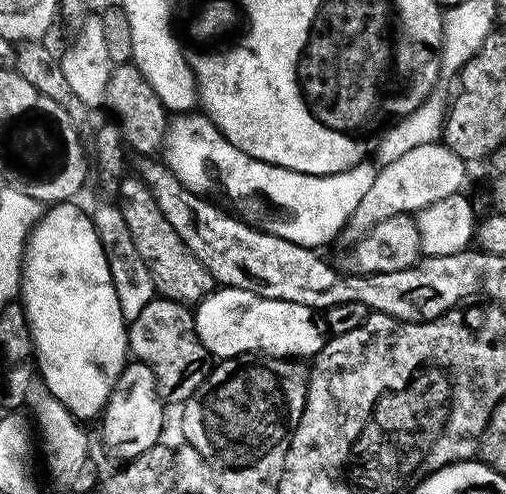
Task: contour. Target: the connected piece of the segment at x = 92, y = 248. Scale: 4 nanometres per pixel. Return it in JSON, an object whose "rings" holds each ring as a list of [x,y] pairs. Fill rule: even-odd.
{"rings":[[[58,201],[53,204],[55,207],[47,206],[43,210],[42,217],[30,230],[30,235],[26,239],[25,259],[22,262],[22,279],[20,302],[22,310],[26,312],[26,323],[30,326],[30,341],[33,354],[36,356],[36,371],[42,374],[44,382],[50,386],[50,391],[54,395],[59,395],[63,399],[61,402],[67,408],[74,407],[74,411],[79,420],[95,418],[96,413],[101,412],[104,406],[103,392],[90,391],[97,383],[102,383],[106,378],[109,380],[115,374],[116,368],[127,358],[127,324],[124,322],[121,307],[118,304],[117,295],[110,280],[109,265],[106,263],[106,255],[102,249],[102,243],[98,239],[94,226],[89,218],[82,211],[78,211],[70,201]]]}

